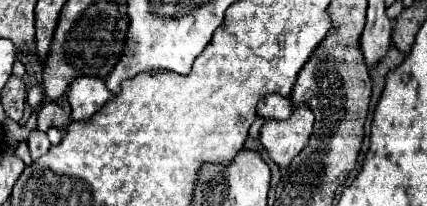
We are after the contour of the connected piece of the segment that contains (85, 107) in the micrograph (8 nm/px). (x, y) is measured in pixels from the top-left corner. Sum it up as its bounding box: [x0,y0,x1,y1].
[68,77,112,121]

